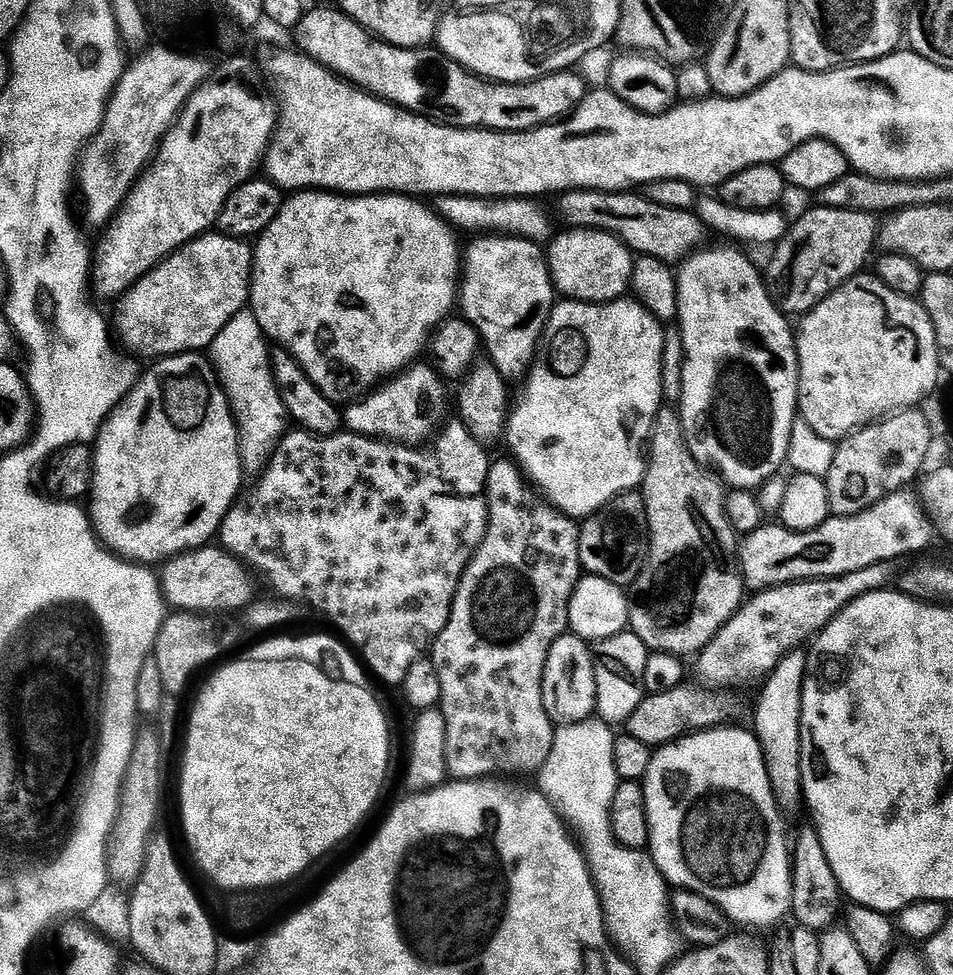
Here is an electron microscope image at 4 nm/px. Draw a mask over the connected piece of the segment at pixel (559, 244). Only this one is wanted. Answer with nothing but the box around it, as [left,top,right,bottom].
[546,228,634,304]

